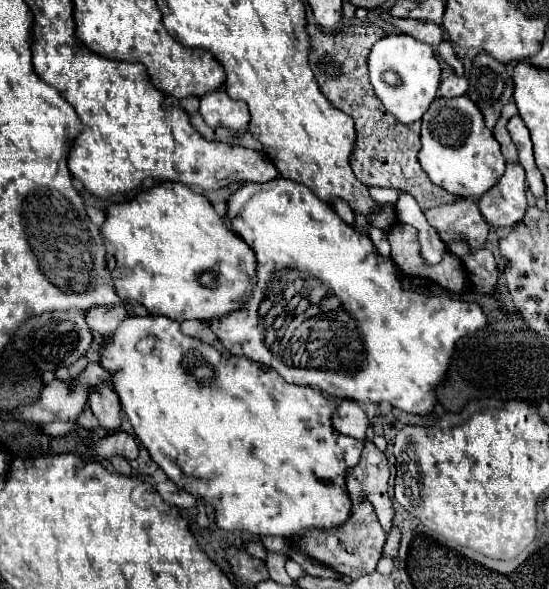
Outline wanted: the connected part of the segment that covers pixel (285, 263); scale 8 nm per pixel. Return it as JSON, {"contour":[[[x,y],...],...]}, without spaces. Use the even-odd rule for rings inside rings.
{"contour":[[[277,177],[275,181],[267,181],[267,183],[243,183],[237,191],[231,193],[231,197],[227,201],[225,217],[229,219],[231,229],[253,249],[253,253],[257,257],[257,283],[255,283],[255,289],[253,289],[249,303],[243,305],[243,309],[237,309],[235,313],[227,313],[227,315],[219,317],[215,333],[221,341],[221,345],[231,355],[237,355],[237,357],[247,355],[255,363],[271,365],[287,383],[319,387],[323,393],[327,393],[331,397],[353,399],[357,403],[381,403],[381,401],[385,401],[385,403],[391,403],[393,407],[403,409],[407,413],[423,413],[425,415],[435,405],[435,387],[443,381],[443,377],[447,373],[457,339],[461,339],[465,335],[473,335],[475,331],[479,331],[487,325],[487,317],[483,315],[483,311],[477,303],[459,301],[459,299],[453,299],[447,295],[425,297],[425,295],[419,295],[415,291],[405,291],[403,287],[399,287],[401,275],[395,271],[393,261],[383,259],[377,253],[377,249],[373,247],[369,237],[363,237],[357,231],[353,231],[349,225],[345,225],[341,221],[341,217],[333,211],[333,207],[319,201],[319,197],[315,197],[309,187],[305,187],[297,181]]]}

